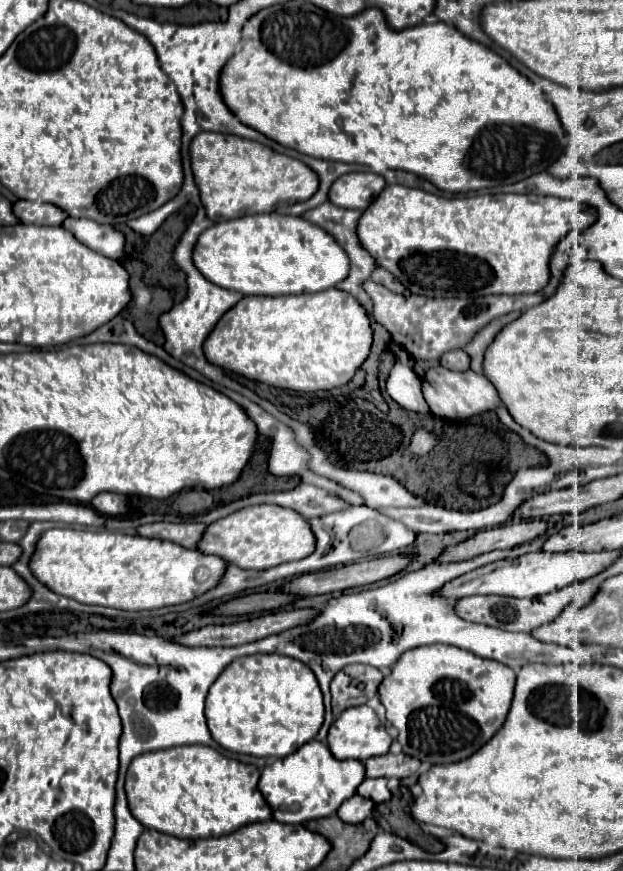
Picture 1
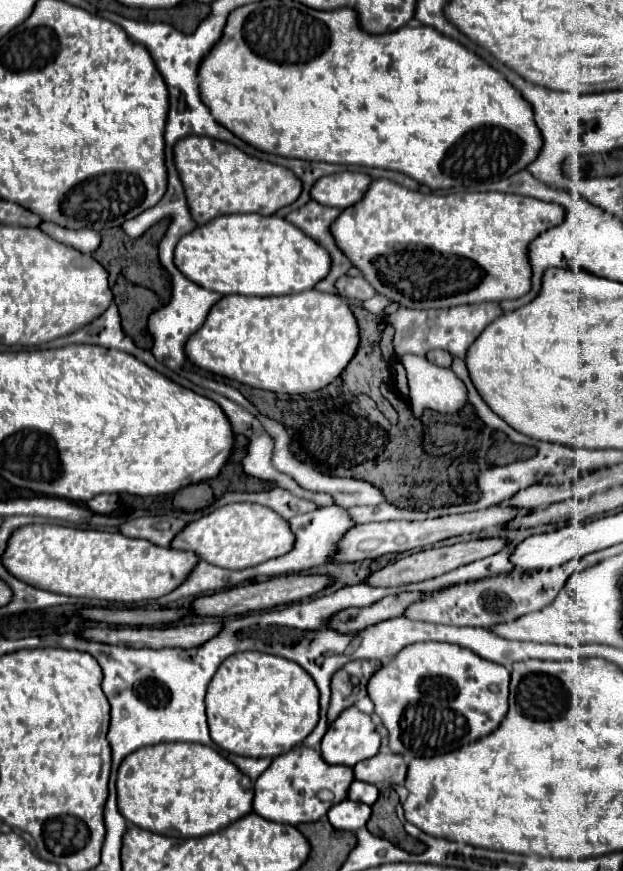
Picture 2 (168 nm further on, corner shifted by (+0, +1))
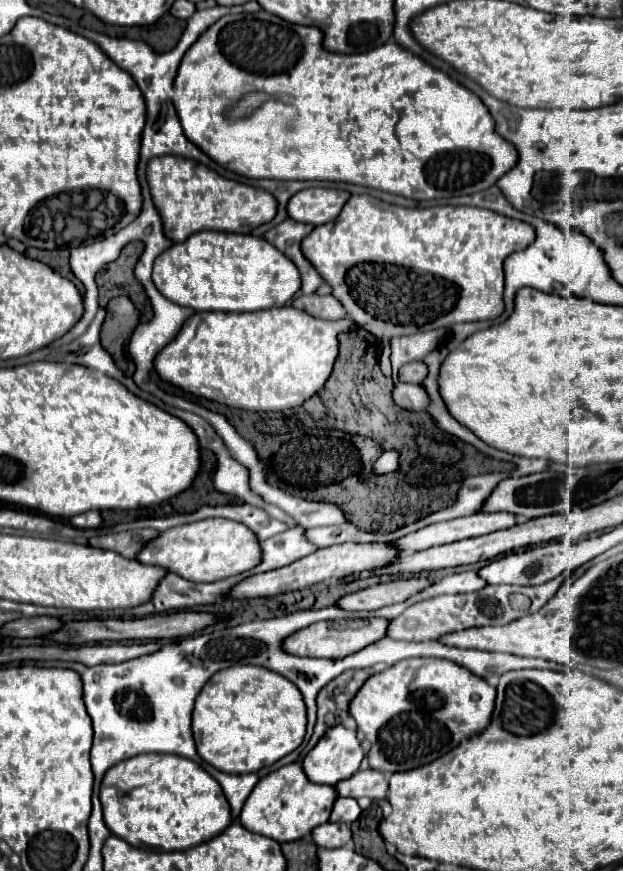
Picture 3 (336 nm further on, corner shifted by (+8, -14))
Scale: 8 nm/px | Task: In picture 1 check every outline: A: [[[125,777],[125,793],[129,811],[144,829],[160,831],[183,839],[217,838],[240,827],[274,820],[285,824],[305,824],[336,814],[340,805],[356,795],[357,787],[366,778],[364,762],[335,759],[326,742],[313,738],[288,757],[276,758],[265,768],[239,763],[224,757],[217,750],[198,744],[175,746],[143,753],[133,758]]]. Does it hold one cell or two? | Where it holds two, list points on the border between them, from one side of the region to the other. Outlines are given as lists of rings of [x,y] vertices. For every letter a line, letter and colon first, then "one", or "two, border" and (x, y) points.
A: two, border (261, 769), (259, 771), (257, 788), (271, 810), (272, 819)

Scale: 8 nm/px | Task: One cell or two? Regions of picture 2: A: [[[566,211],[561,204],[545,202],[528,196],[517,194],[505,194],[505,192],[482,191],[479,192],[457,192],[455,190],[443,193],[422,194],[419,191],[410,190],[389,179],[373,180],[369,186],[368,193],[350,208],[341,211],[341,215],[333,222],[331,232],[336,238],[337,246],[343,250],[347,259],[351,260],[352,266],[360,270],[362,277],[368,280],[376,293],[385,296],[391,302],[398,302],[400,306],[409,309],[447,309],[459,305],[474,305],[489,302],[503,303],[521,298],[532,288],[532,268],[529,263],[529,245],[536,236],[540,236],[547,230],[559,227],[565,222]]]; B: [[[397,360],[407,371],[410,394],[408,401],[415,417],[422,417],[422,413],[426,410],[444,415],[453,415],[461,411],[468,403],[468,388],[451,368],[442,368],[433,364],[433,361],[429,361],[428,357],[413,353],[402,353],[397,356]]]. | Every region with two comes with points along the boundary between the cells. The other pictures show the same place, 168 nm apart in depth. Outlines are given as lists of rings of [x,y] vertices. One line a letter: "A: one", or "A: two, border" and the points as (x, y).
A: one
B: one

